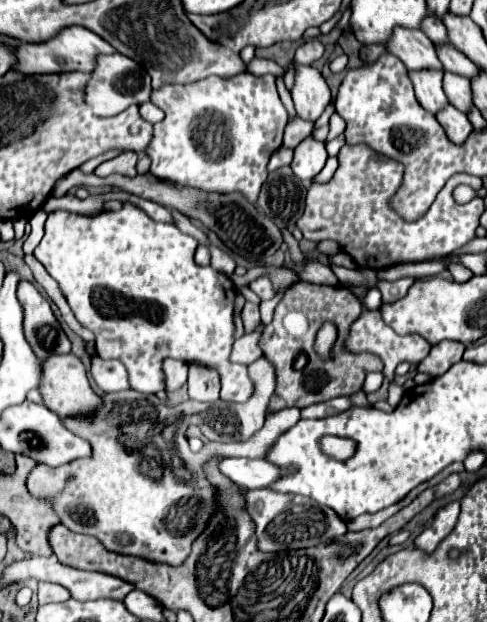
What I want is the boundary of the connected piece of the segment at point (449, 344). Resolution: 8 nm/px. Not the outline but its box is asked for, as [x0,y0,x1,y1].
[418,341,466,375]

